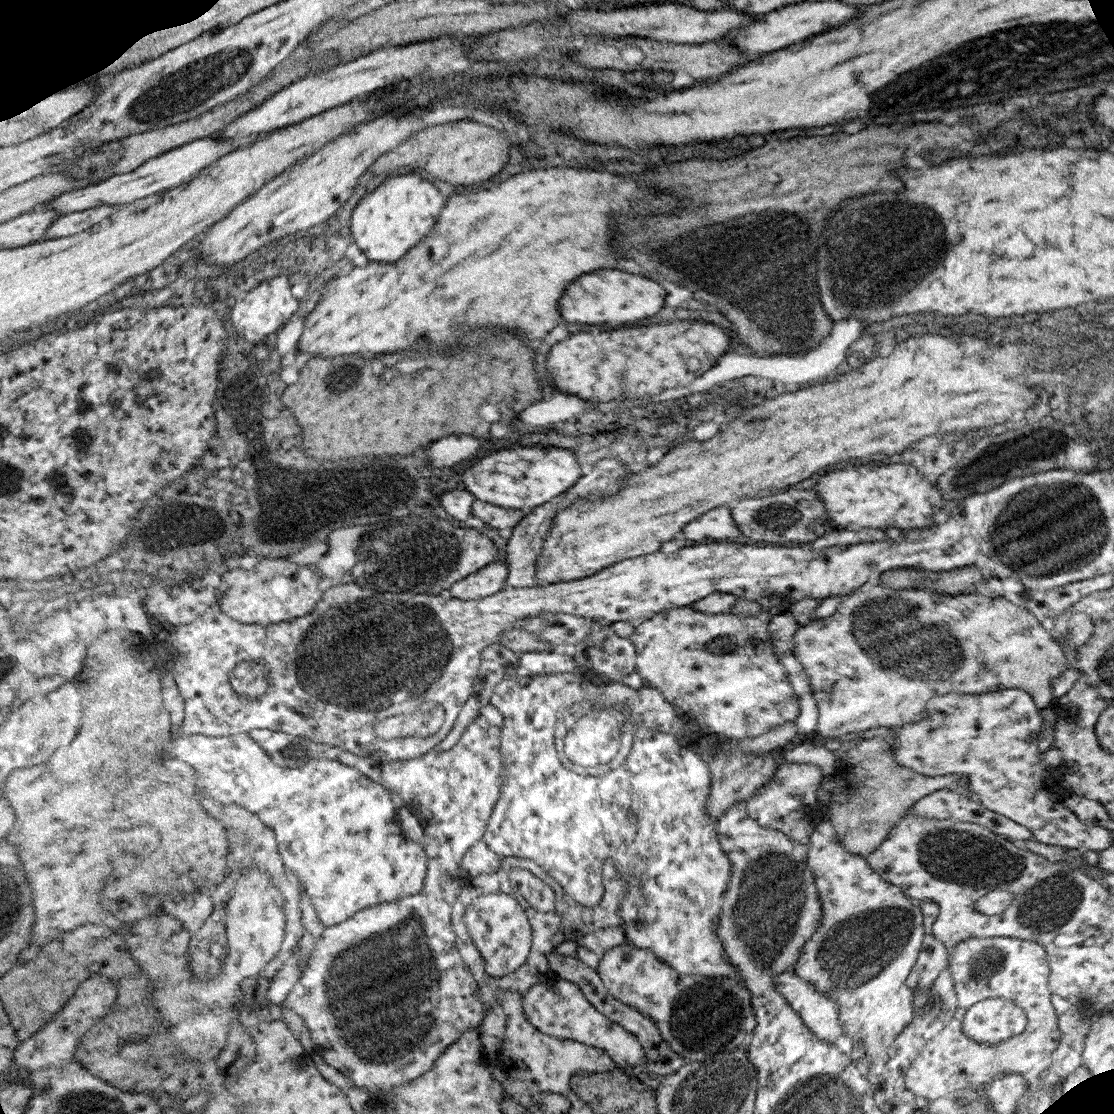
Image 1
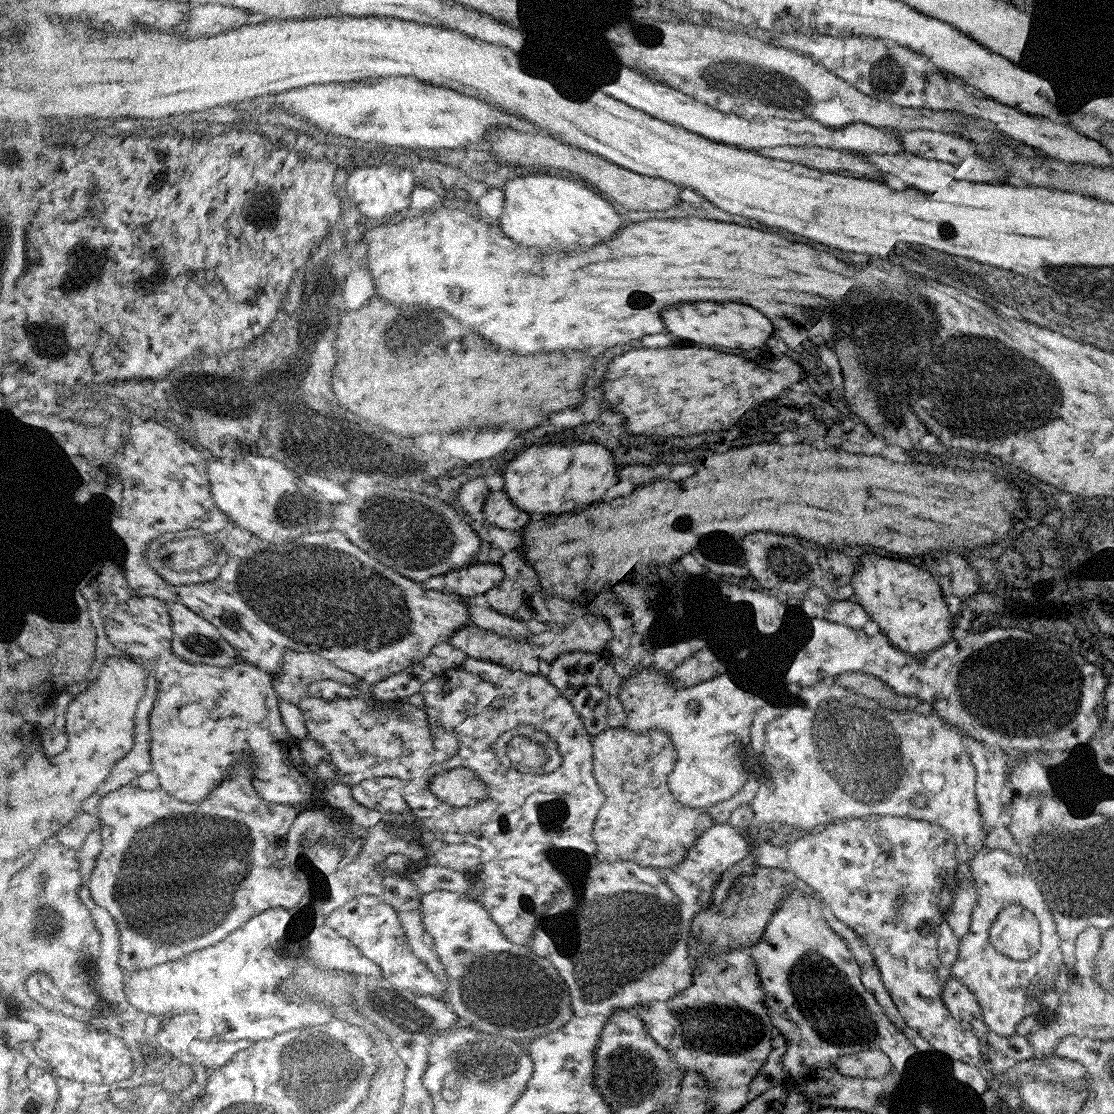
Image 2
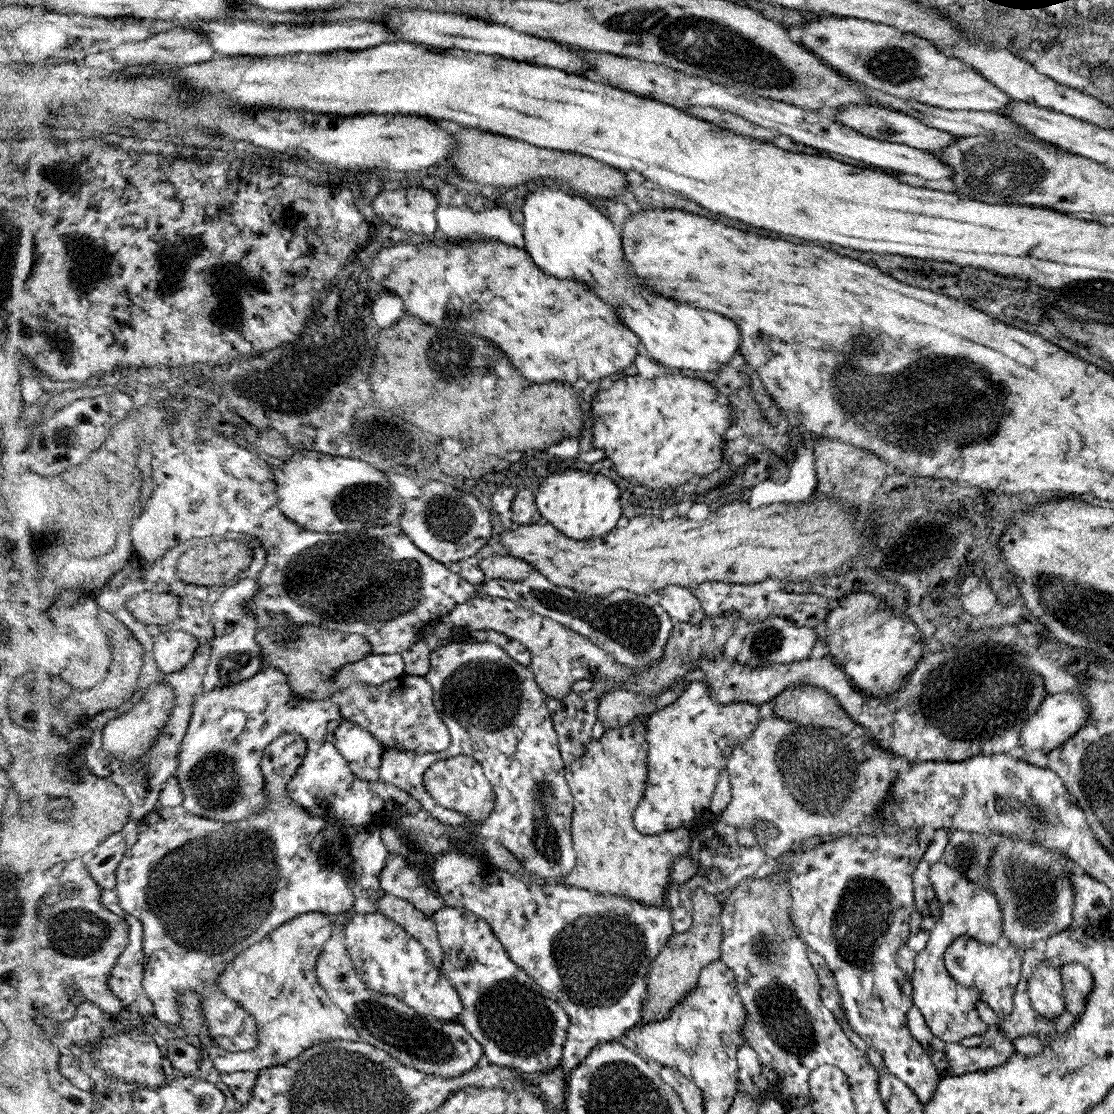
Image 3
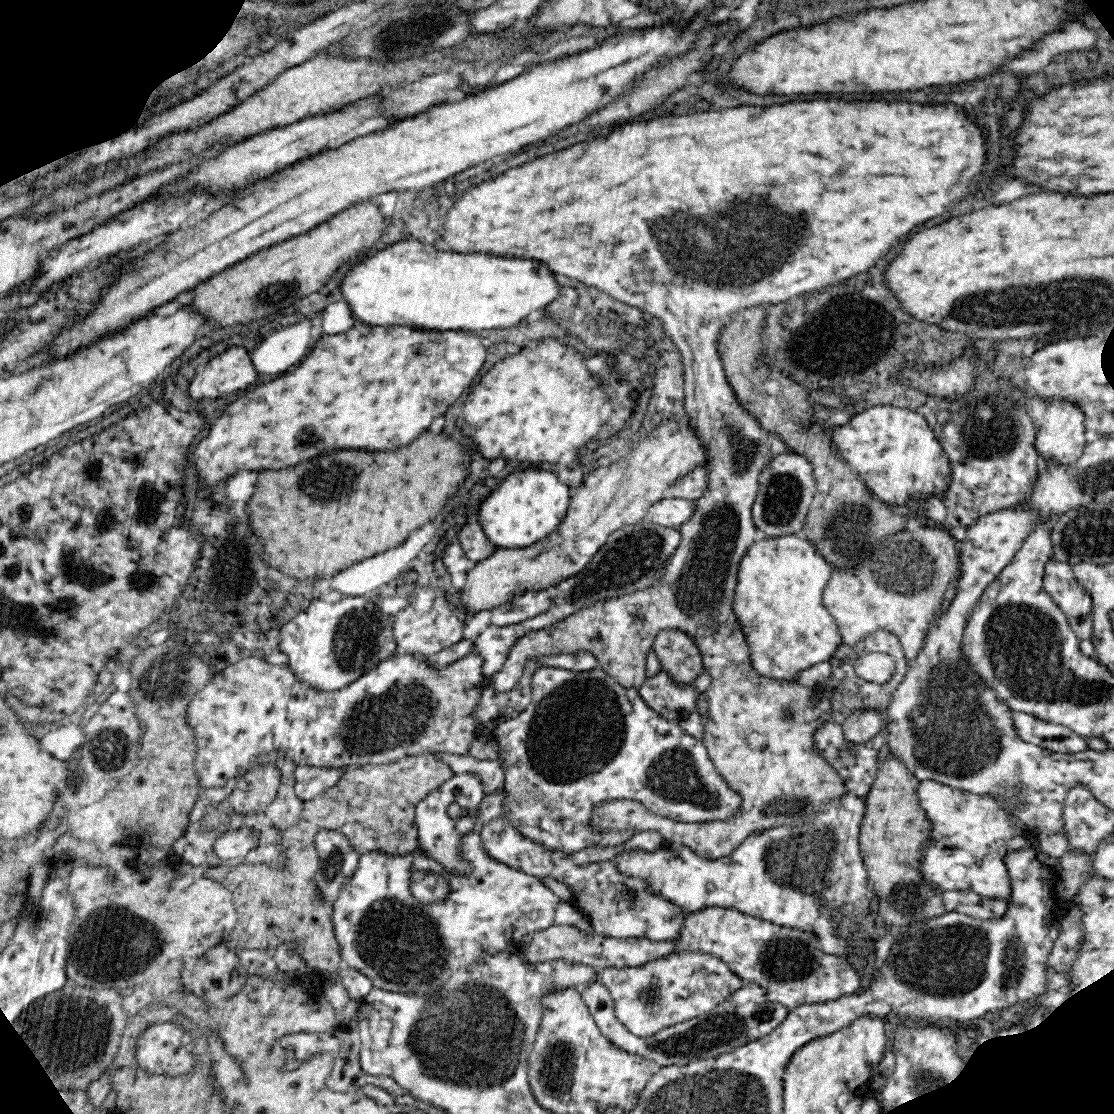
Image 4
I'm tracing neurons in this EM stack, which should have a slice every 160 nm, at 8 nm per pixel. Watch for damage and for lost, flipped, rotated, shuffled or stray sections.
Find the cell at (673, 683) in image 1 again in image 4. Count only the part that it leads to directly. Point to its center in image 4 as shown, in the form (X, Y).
(777, 602)

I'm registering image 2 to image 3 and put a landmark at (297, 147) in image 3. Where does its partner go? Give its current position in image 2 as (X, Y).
(283, 125)

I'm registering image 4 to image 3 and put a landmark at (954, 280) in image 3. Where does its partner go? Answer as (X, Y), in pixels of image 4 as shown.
(702, 93)

